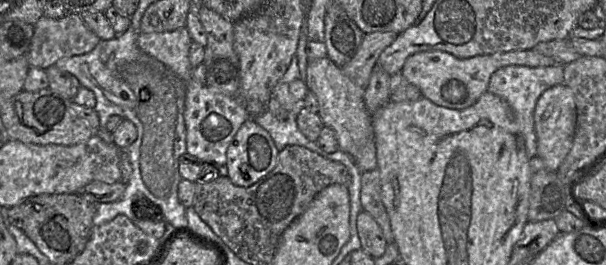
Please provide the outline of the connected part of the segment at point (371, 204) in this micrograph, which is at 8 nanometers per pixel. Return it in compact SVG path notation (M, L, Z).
M378 168L361 175L360 202L362 210L369 213L380 226L387 243L394 243L390 219L381 199L380 172Z

